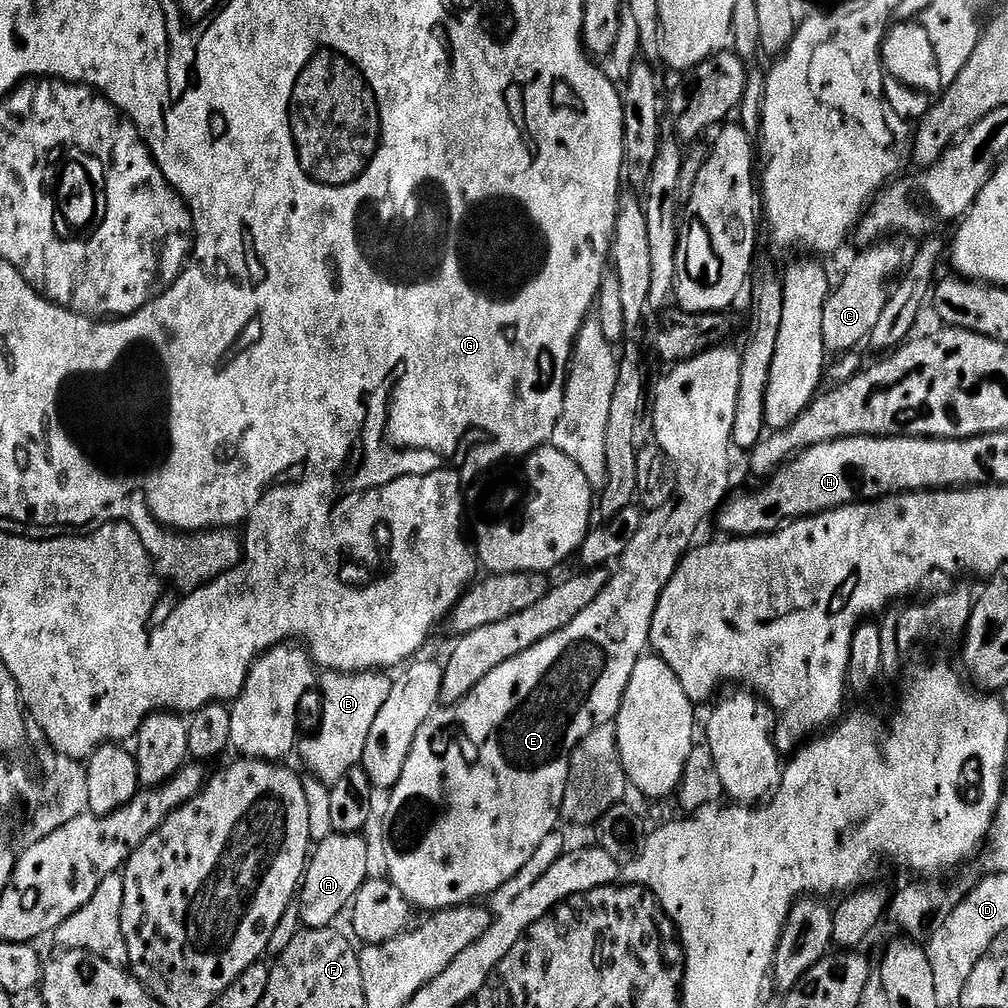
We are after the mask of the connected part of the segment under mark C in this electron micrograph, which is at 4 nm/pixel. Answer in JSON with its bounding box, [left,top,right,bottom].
[822,242,906,353]

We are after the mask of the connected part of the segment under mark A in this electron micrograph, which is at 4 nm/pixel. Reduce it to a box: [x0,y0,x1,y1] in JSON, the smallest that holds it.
[298,834,370,929]

